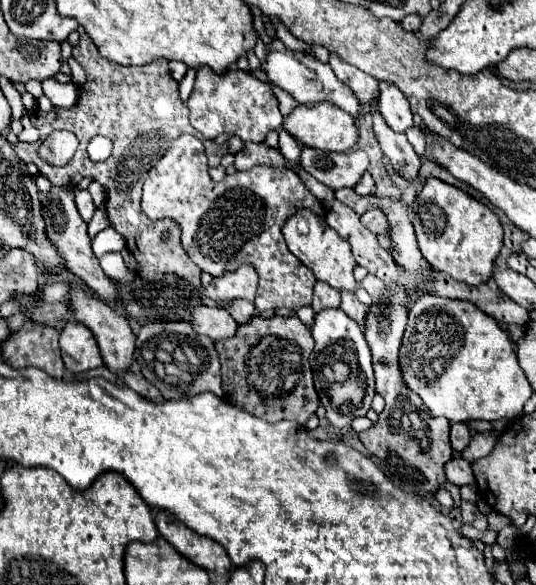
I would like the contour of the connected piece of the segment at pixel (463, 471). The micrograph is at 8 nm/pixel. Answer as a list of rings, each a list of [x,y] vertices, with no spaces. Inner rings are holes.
[[[452,458],[446,464],[446,478],[450,484],[454,486],[466,486],[466,484],[476,484],[474,472],[470,462],[466,462],[464,458]]]

